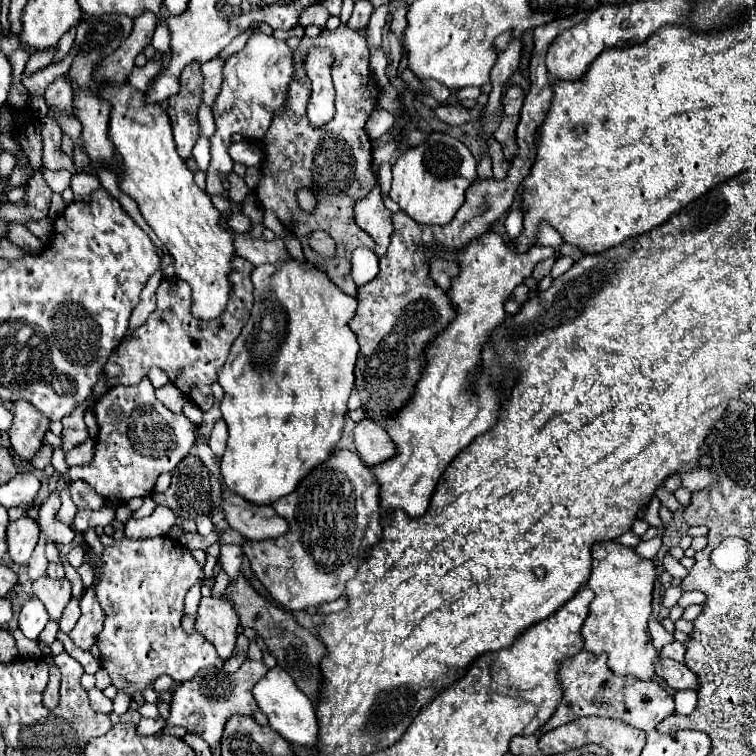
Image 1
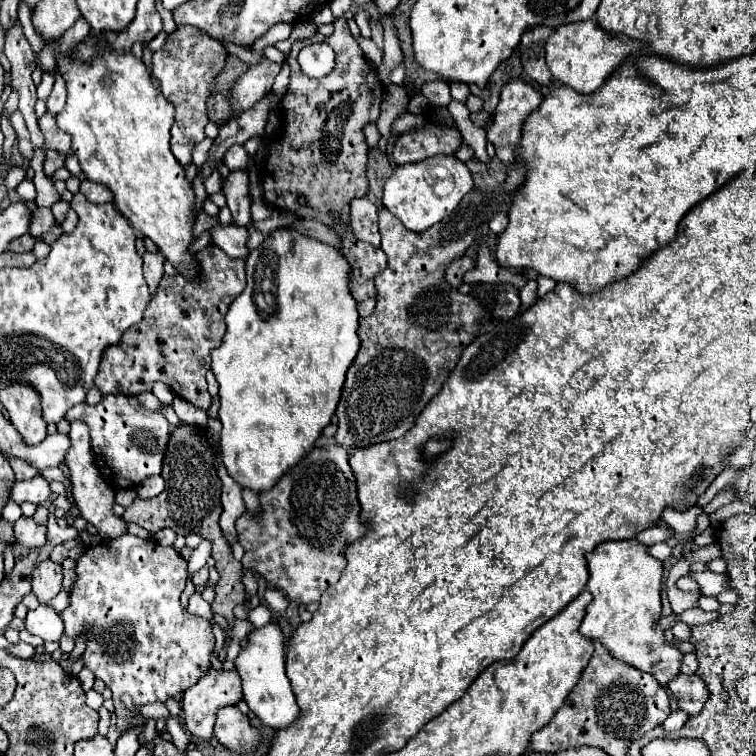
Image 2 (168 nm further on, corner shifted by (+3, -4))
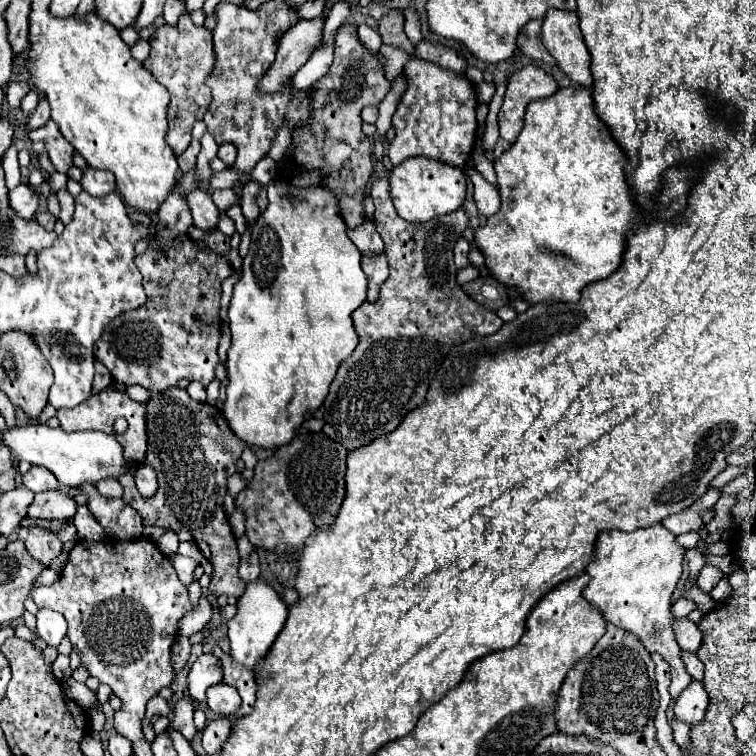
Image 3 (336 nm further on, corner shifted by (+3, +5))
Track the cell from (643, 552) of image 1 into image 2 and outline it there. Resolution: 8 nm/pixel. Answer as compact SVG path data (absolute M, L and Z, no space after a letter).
M656 543L656 545L650 545L648 547L650 549L650 555L654 555L656 559L660 559L660 561L666 561L666 559L670 559L672 557L672 547L668 547L666 543Z

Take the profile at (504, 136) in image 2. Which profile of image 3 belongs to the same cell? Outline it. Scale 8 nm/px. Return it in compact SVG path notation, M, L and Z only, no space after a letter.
M530 64L514 72L508 78L504 104L498 112L500 138L512 144L520 134L526 106L532 100L542 100L542 98L552 96L556 90L558 90L558 84L554 82L554 78L538 66Z

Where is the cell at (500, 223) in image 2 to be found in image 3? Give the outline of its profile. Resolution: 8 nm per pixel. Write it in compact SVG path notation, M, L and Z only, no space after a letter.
M476 170L470 172L470 178L474 182L474 200L476 200L480 216L484 216L484 218L494 216L500 210L500 194L498 194L498 190L494 186L486 184L486 182L478 182L478 178L482 178L482 176Z

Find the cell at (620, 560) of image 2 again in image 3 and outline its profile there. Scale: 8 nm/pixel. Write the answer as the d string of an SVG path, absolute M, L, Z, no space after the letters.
M662 524L634 532L604 530L594 544L594 560L586 566L590 584L582 594L588 604L600 610L606 622L632 632L650 654L660 654L670 664L670 694L674 700L692 680L680 660L680 646L672 628L674 616L670 612L670 598L682 576L684 552L686 550L674 542L674 534Z

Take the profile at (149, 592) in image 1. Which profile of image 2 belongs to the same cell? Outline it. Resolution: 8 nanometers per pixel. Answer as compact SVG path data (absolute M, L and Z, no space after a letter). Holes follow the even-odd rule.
M126 533L116 539L102 541L100 545L88 547L76 561L76 575L78 579L70 591L70 605L60 613L66 635L70 639L82 637L86 641L82 661L94 673L94 677L102 679L112 691L116 729L124 733L144 727L144 715L140 715L140 711L132 713L126 709L120 699L122 695L130 695L136 707L166 701L192 687L210 667L210 653L214 651L212 625L208 619L190 615L188 609L180 605L180 595L188 581L186 561L172 547L162 547L156 541L146 541ZM128 625L134 629L134 637L130 635L132 645L128 643Z

